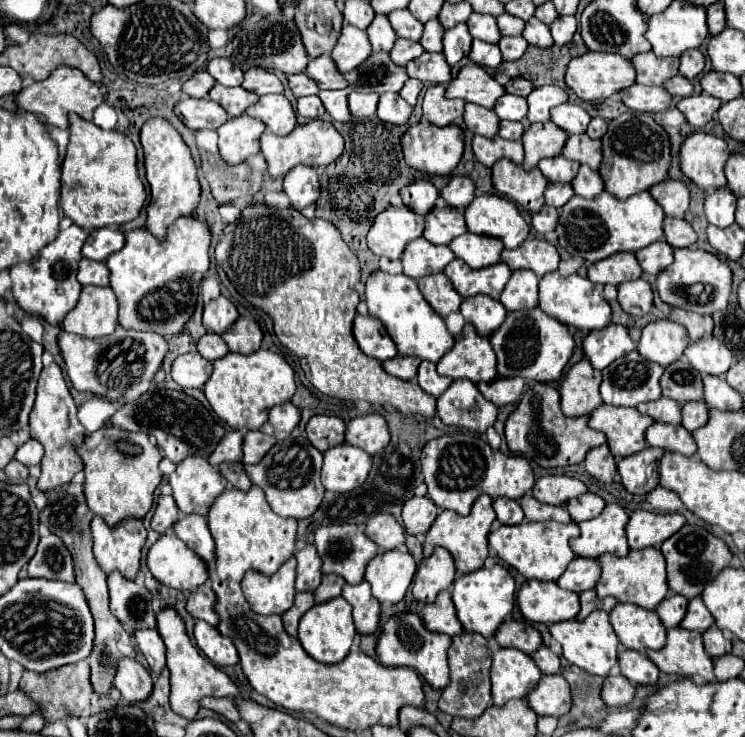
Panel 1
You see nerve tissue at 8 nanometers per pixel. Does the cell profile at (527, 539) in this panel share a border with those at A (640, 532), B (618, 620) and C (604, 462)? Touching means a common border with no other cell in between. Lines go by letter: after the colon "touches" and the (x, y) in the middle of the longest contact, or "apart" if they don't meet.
A: apart
B: apart
C: apart

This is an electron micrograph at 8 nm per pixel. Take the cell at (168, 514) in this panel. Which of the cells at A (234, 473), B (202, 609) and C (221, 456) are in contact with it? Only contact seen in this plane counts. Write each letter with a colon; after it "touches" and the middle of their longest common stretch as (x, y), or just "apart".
A: apart
B: apart
C: apart

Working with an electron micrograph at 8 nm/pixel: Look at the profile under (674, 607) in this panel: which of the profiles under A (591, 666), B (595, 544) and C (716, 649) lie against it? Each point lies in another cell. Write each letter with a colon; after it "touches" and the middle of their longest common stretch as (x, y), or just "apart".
A: apart
B: apart
C: apart

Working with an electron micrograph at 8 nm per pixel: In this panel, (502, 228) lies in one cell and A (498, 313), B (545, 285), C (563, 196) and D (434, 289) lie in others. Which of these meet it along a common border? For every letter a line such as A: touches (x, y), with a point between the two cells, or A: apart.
A: apart
B: apart
C: apart
D: apart

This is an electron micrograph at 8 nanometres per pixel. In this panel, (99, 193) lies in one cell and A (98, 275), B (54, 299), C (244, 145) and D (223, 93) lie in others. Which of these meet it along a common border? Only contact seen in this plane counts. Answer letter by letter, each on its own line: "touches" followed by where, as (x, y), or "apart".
A: apart
B: touches (81, 226)
C: apart
D: apart

